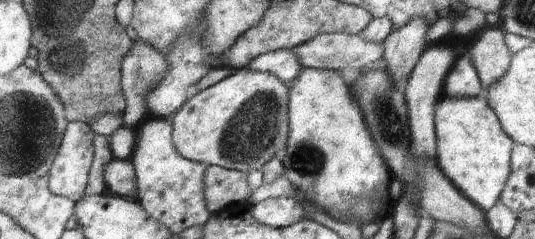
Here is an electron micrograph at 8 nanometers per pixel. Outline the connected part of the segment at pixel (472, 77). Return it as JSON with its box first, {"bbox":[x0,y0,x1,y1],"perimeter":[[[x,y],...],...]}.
{"bbox":[443,52,482,98],"perimeter":[[[469,52],[460,56],[445,76],[443,93],[451,98],[475,98],[482,93],[481,81]]]}

